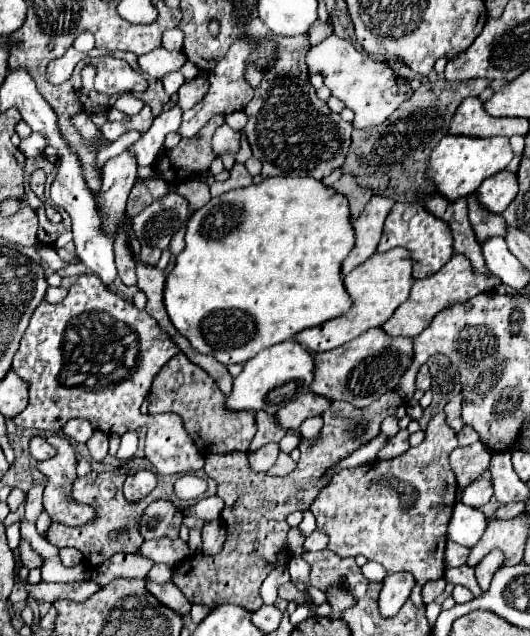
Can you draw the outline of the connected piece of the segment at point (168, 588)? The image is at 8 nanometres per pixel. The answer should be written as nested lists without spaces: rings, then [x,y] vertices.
[[[147,579],[147,585],[145,585],[145,587],[147,587],[147,591],[149,591],[153,597],[157,597],[157,601],[159,601],[161,605],[167,605],[167,607],[173,609],[177,615],[189,613],[191,603],[183,597],[183,593],[179,591],[177,585],[173,585],[173,583],[163,583],[163,585],[159,585],[159,583]]]

